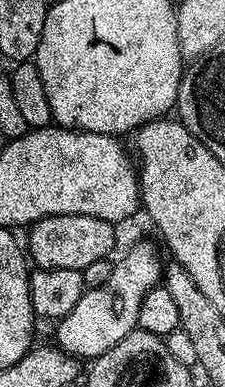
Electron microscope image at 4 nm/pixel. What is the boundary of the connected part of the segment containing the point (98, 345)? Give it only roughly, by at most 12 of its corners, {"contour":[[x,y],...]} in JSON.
{"contour":[[139,242],[58,319],[54,341],[100,358],[138,327],[159,254]]}

